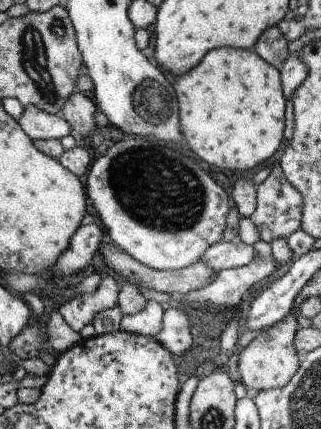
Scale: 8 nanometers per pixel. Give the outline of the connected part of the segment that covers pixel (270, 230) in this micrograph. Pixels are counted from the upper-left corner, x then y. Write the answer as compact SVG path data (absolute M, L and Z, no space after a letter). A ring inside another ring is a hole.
M276 162L268 177L256 187L256 208L250 215L251 221L259 231L262 242L270 244L273 240L287 240L291 233L302 229L303 194L296 190L284 176L282 167Z

